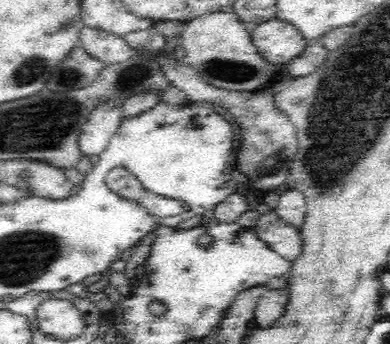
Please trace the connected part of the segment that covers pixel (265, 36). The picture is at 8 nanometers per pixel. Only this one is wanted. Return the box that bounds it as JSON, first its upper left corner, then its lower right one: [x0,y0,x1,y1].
[250,18,308,65]

